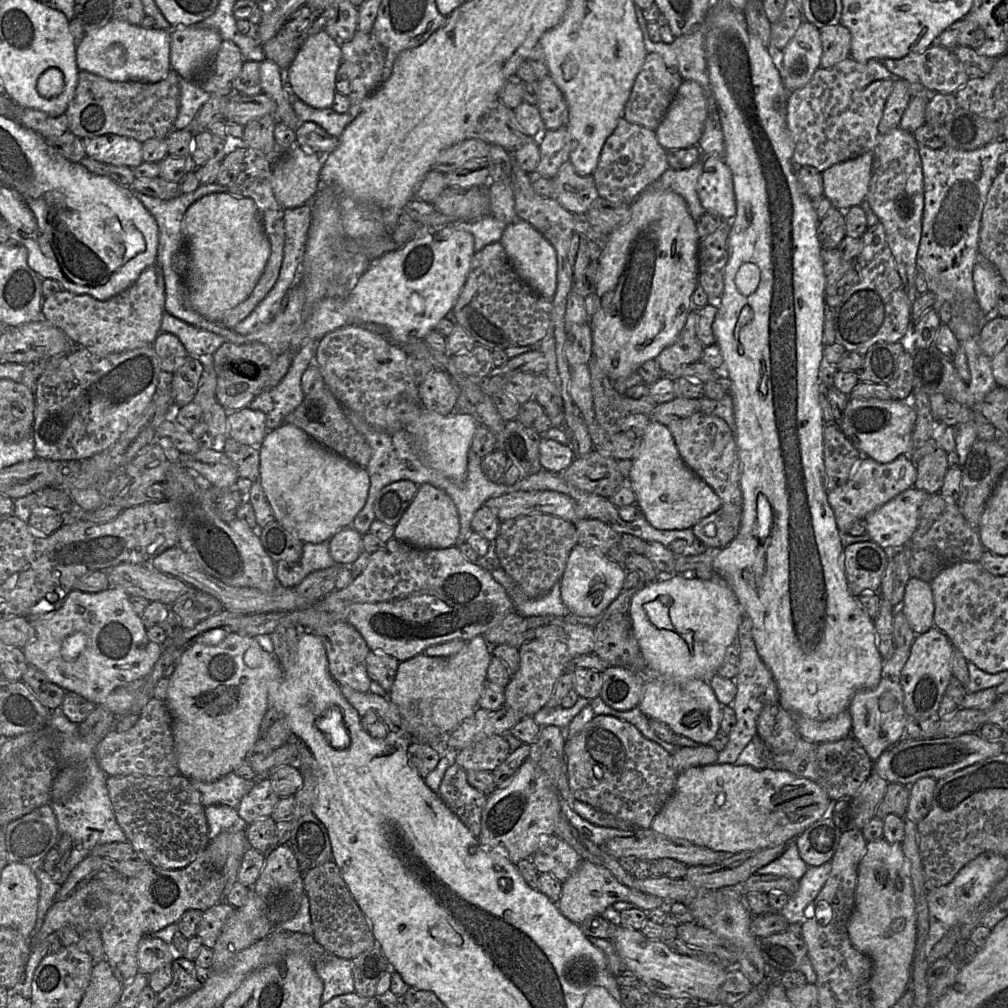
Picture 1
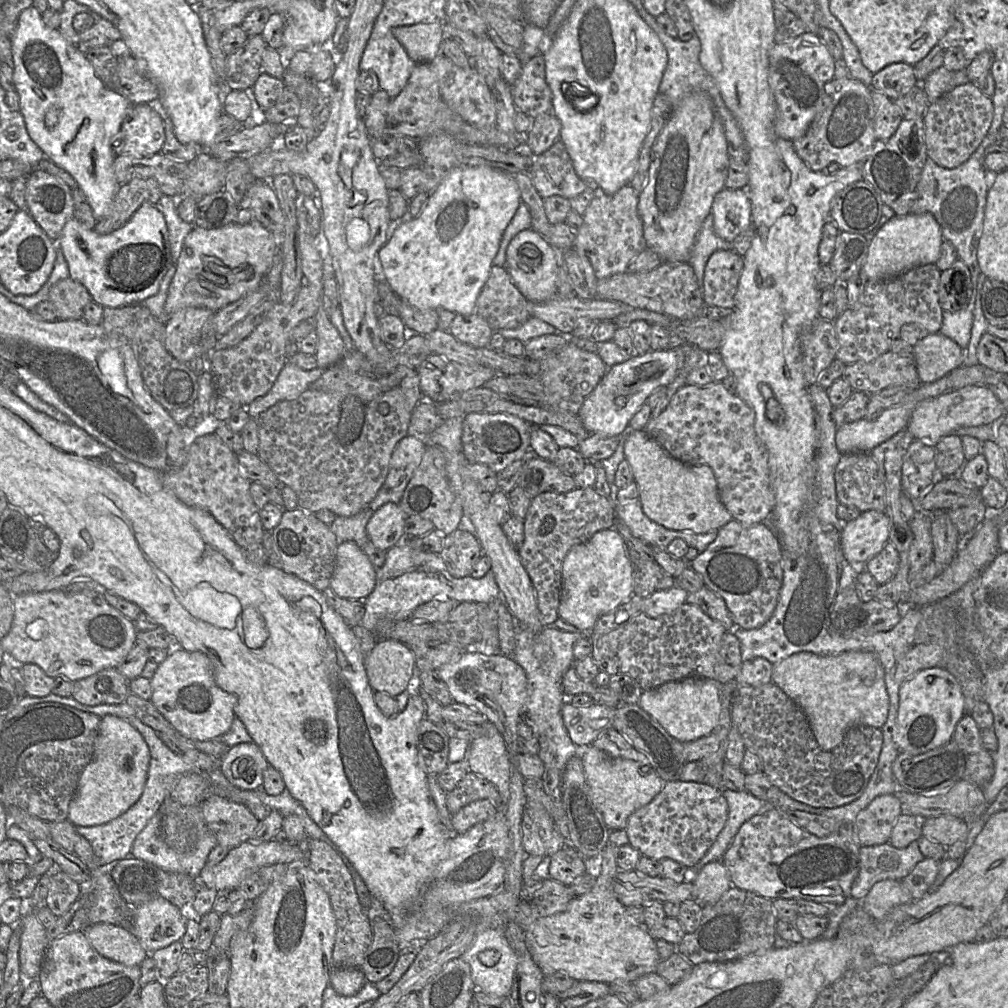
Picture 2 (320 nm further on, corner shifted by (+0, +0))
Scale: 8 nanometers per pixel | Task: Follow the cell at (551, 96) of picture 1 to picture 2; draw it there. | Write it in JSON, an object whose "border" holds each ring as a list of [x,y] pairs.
{"border":[[[542,54],[523,62],[521,74],[511,86],[511,94],[517,110],[531,119],[552,112],[552,93],[546,82]]]}

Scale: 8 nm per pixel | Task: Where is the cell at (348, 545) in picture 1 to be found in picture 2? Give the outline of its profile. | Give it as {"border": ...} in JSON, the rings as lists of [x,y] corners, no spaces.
{"border":[[[388,502],[376,509],[369,519],[366,532],[373,545],[387,551],[405,539],[405,517],[399,504]]]}

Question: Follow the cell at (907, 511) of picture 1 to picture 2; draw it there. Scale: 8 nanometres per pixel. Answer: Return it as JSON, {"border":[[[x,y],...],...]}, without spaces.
{"border":[[[869,510],[850,522],[843,522],[840,542],[845,558],[864,567],[889,542],[889,520],[885,512]]]}

